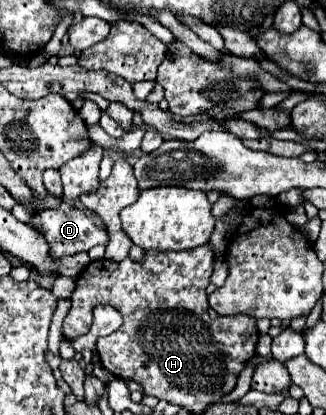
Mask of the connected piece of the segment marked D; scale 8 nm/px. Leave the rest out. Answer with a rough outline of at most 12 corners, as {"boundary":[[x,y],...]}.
{"boundary":[[65,200],[31,226],[55,260],[107,244],[107,230]]}

